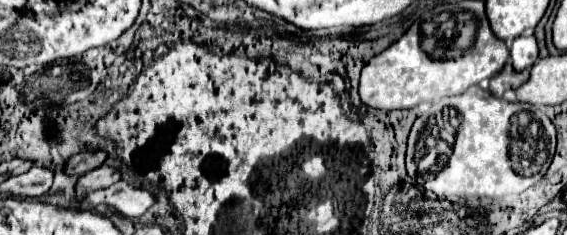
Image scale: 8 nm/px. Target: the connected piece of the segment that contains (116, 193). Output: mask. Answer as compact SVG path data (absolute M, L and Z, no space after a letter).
M117 181L111 187L93 191L93 205L109 205L125 217L141 217L155 203L153 193L129 185L127 181Z

